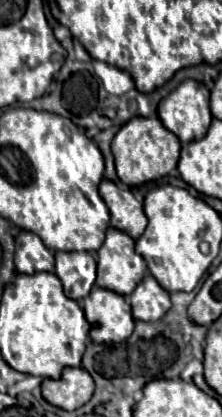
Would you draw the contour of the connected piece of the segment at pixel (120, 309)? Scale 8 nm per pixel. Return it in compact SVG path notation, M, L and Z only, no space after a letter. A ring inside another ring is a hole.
M94 287L82 303L94 343L120 343L132 335L134 319L122 295Z

